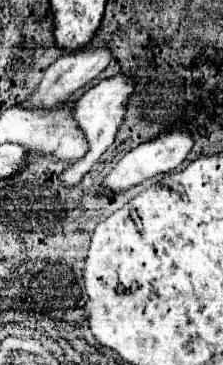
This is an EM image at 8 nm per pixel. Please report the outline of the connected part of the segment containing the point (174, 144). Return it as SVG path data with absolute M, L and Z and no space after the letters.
M170 132L166 136L158 136L158 140L150 140L146 144L140 144L138 148L134 148L132 152L128 152L114 168L108 176L104 176L104 180L100 182L98 186L98 192L112 192L112 194L118 194L118 192L124 192L148 178L154 178L158 174L166 174L174 168L178 168L184 158L188 156L188 152L192 150L192 140L190 136L186 136L184 132Z

